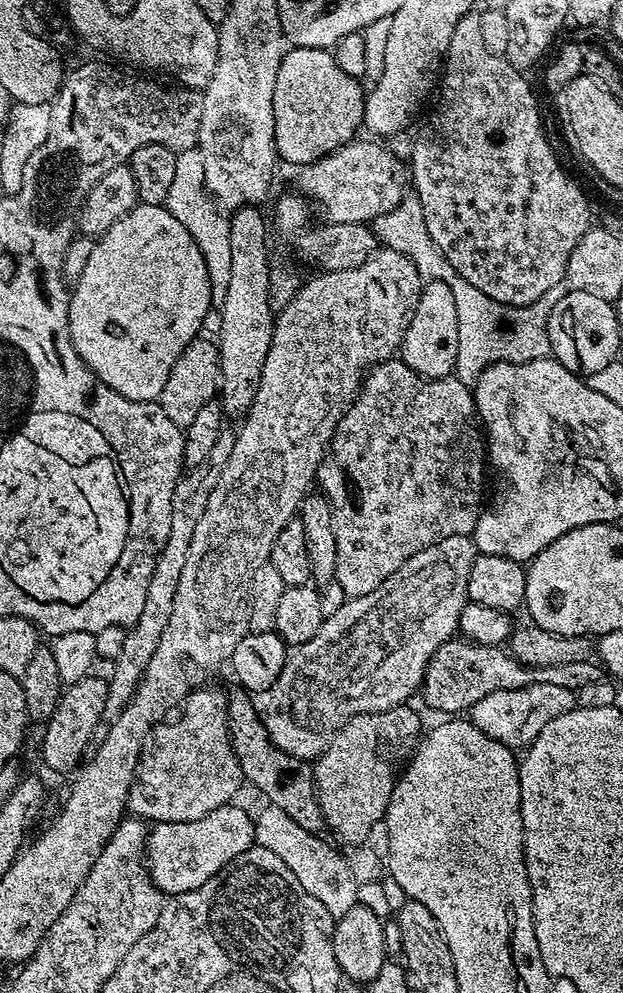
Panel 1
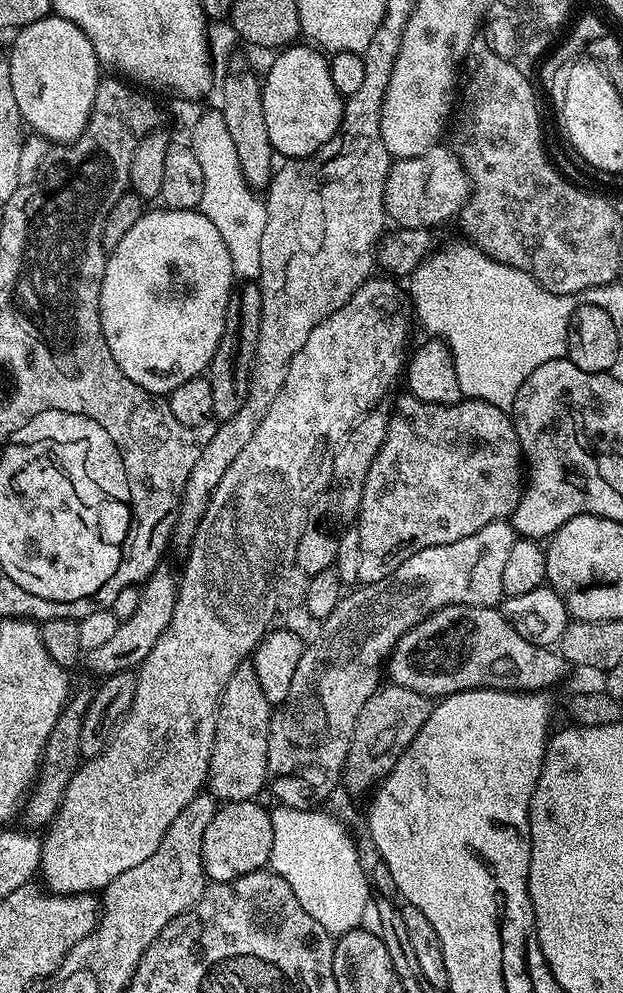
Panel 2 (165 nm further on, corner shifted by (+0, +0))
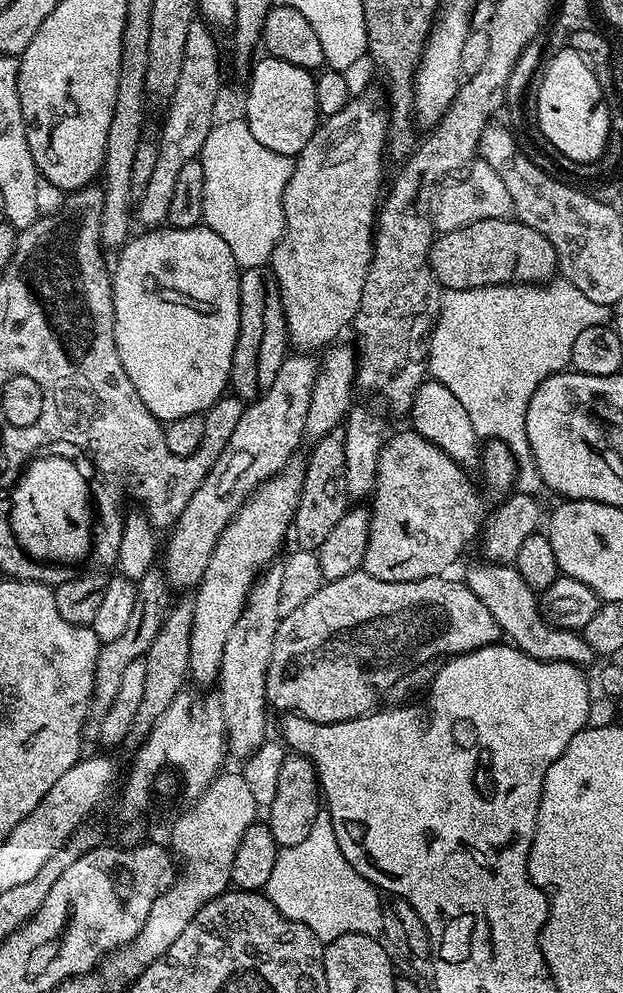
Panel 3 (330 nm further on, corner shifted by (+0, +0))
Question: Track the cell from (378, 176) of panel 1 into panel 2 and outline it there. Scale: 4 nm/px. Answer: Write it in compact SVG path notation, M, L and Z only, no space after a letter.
M448 146L426 150L421 156L396 160L384 187L384 210L389 221L401 228L435 229L435 224L457 215L468 201L470 185L466 170Z

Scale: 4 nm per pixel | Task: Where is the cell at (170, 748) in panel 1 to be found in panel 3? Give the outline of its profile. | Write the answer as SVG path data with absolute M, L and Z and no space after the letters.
M272 566L252 585L248 604L242 610L230 638L226 638L226 650L222 654L218 677L218 699L228 731L226 748L240 758L247 758L265 744L268 735L269 702L266 698L266 670L270 666L270 654L274 654L274 638L282 617L278 614L278 594L282 590L283 567Z

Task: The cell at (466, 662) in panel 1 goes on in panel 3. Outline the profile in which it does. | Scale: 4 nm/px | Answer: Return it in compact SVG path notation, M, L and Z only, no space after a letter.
M363 570L354 574L346 574L346 578L327 581L320 587L318 594L313 594L303 606L298 606L294 614L283 617L278 626L278 634L274 638L274 654L270 654L270 666L266 670L266 698L273 709L277 708L277 713L296 712L302 718L310 718L319 724L337 724L347 720L356 720L359 716L367 716L387 697L390 686L398 682L410 669L418 667L420 664L431 664L437 658L451 658L461 656L467 652L473 652L479 648L485 648L497 643L501 639L502 633L498 622L494 622L490 610L486 610L486 605L478 599L478 594L470 590L463 579L448 580L447 575L431 576L422 578L414 582L382 582L382 578L374 578L369 572Z

